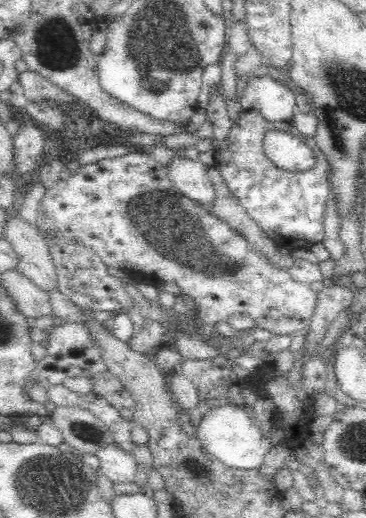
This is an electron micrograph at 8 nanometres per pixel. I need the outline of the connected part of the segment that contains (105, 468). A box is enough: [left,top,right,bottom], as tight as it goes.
[94,443,136,484]

